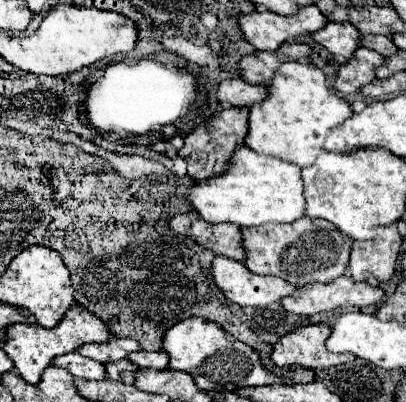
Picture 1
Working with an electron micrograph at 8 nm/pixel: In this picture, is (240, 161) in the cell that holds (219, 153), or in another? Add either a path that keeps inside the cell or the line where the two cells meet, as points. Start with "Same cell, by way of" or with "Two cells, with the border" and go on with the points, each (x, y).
Two cells, with the border (195, 182), (203, 181), (214, 175), (221, 175), (225, 171), (234, 149), (243, 145)

